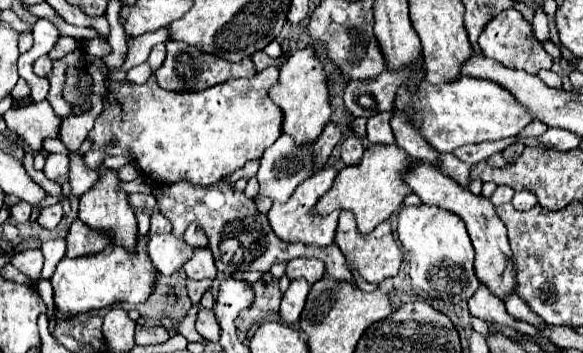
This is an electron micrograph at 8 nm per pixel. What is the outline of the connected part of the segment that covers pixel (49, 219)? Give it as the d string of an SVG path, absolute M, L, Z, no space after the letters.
M53 204L53 206L41 208L39 218L37 218L37 224L43 226L43 228L55 228L61 222L61 216L63 216L61 204Z

